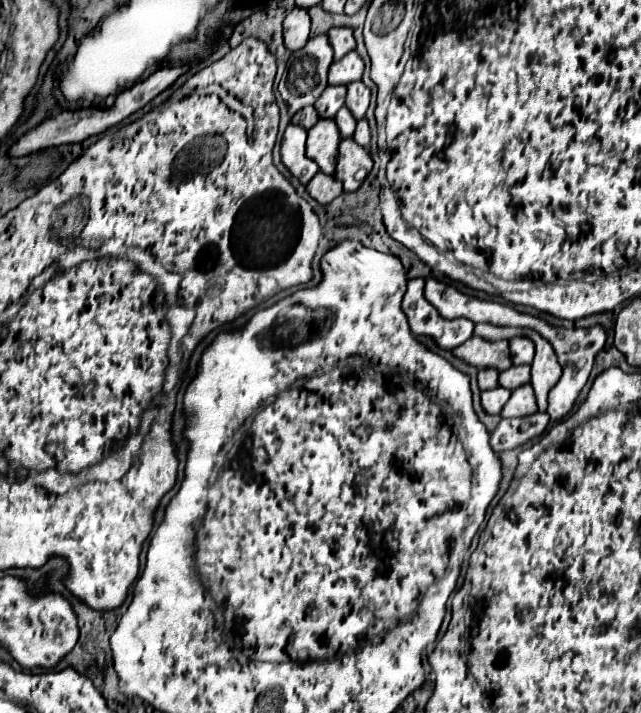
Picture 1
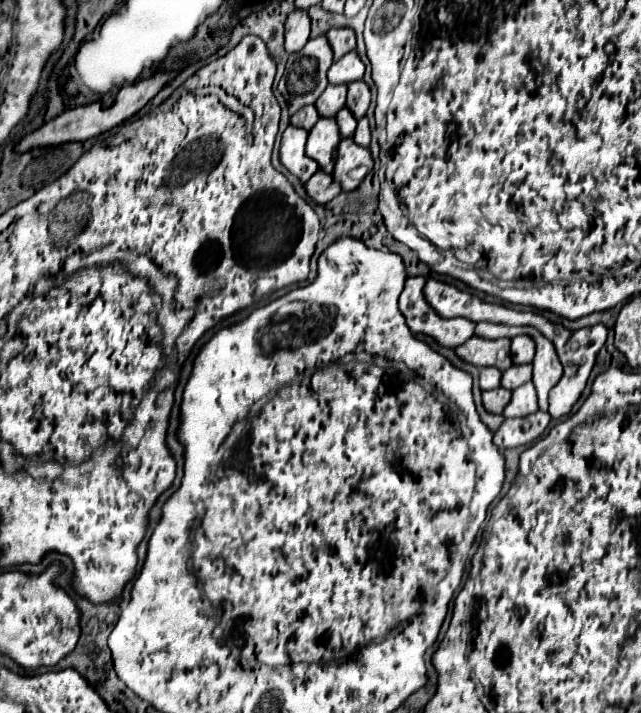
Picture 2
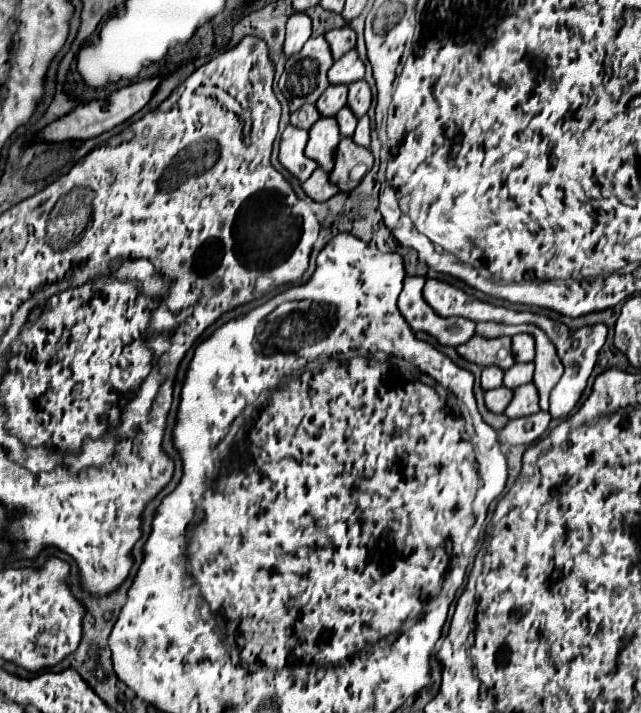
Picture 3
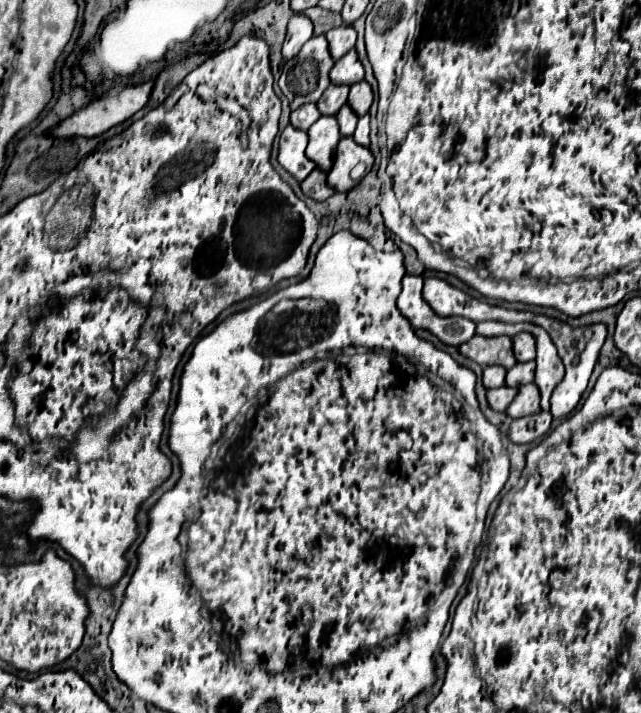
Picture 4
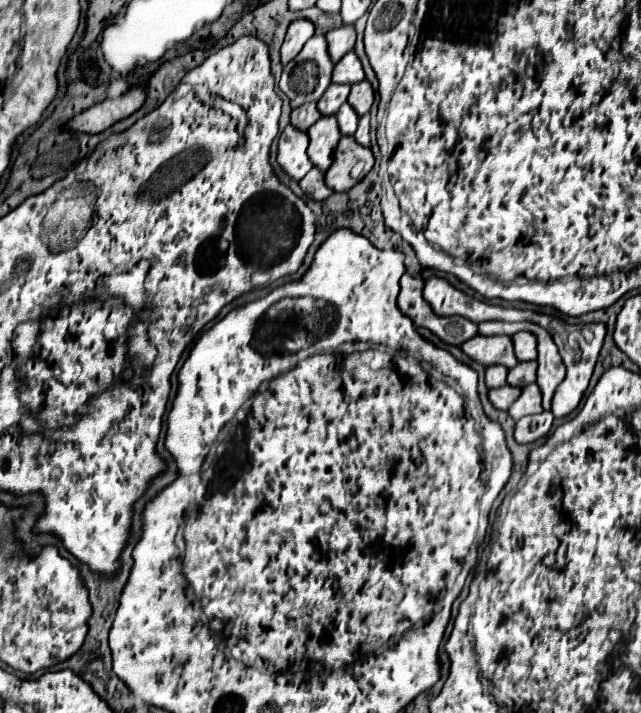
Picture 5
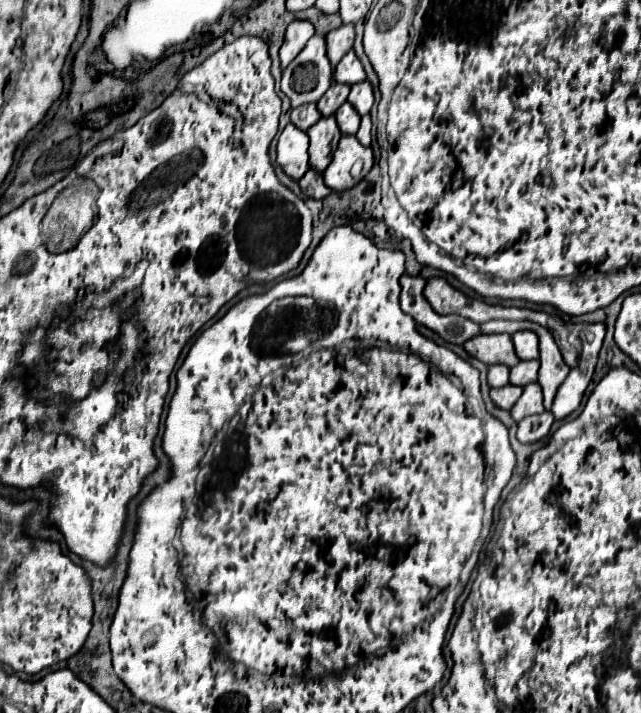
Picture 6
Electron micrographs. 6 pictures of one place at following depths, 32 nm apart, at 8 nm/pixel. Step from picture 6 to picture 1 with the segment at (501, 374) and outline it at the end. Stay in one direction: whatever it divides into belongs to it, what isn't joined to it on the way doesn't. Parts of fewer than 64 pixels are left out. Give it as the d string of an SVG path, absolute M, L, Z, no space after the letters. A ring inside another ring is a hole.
M482 368L478 372L478 386L480 390L494 390L498 386L498 370L496 368Z

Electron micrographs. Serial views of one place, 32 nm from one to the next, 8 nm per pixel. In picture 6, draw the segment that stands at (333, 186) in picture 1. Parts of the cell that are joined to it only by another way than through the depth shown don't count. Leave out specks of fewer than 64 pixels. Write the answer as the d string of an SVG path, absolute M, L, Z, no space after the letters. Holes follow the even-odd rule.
M312 168L298 180L298 184L300 184L302 192L304 192L308 198L318 198L318 200L320 200L320 198L324 198L324 196L328 196L328 194L332 192L330 188L326 188L322 174L316 172L316 170L312 170Z

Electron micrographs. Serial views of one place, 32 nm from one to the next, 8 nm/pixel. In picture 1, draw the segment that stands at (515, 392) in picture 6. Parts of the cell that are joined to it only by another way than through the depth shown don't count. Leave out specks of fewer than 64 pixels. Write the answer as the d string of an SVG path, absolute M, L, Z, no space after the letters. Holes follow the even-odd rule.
M498 386L494 390L486 390L486 392L482 392L482 408L488 414L500 414L500 410L508 402L508 398L510 398L510 390L506 390L502 386Z

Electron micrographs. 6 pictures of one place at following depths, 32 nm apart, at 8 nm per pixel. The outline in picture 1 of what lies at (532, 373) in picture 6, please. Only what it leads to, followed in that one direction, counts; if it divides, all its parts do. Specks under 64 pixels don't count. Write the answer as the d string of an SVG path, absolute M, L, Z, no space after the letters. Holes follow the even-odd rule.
M528 364L512 366L500 374L500 386L504 386L506 390L514 390L526 382L530 382L530 366Z

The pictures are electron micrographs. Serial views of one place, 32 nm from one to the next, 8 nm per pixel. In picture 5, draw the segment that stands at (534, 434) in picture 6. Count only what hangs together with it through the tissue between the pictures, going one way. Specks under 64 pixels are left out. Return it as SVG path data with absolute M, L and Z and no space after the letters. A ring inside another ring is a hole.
M542 412L542 414L534 414L534 416L524 416L522 420L516 422L516 430L514 430L514 438L520 444L530 444L536 442L540 438L544 438L550 432L550 426L554 422L552 412Z

